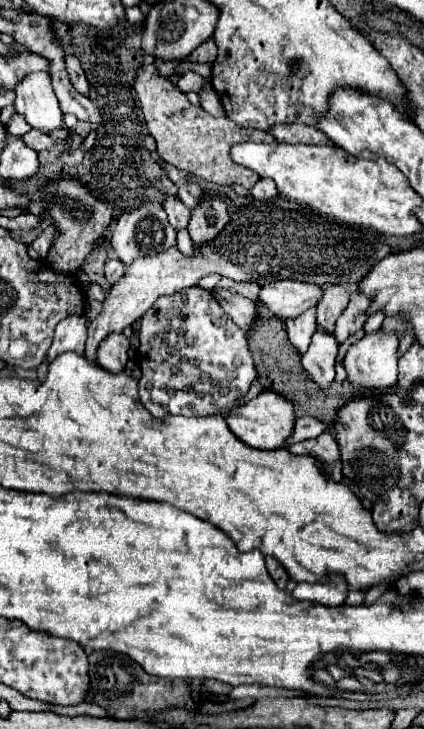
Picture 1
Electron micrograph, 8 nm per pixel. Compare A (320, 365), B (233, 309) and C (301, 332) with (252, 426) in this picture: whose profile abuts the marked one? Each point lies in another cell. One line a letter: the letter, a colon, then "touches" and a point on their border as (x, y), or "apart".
A: apart
B: apart
C: apart

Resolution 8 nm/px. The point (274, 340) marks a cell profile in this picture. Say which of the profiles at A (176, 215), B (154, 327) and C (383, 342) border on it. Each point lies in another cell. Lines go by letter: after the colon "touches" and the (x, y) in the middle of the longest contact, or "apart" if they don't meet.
A: apart
B: touches (251, 356)
C: touches (351, 387)

